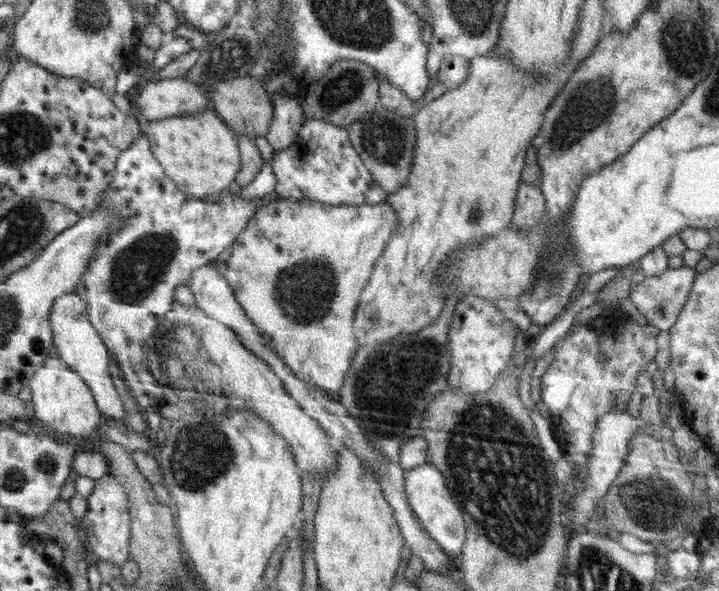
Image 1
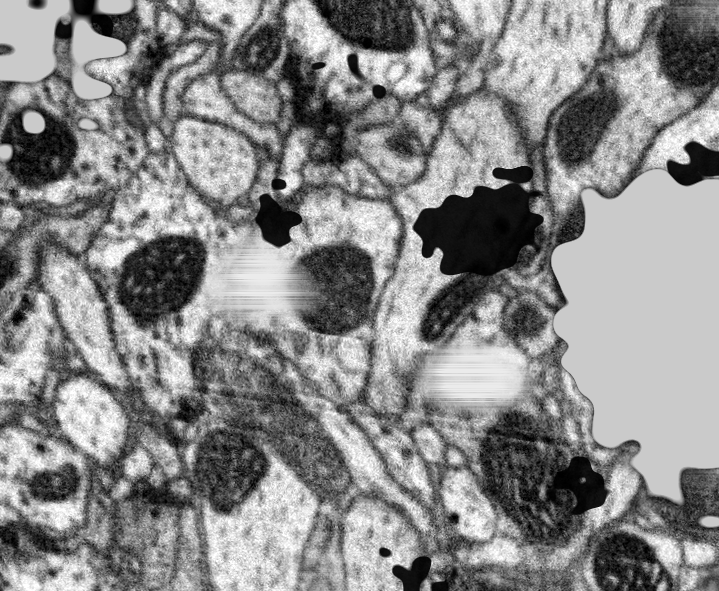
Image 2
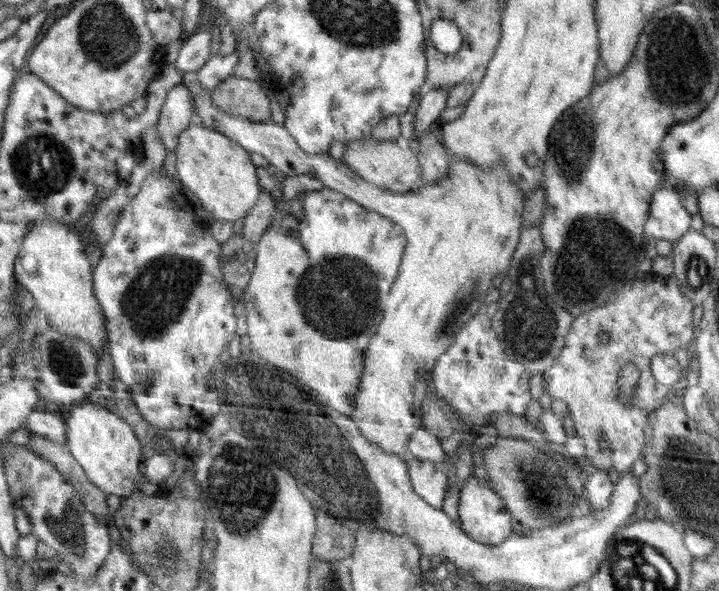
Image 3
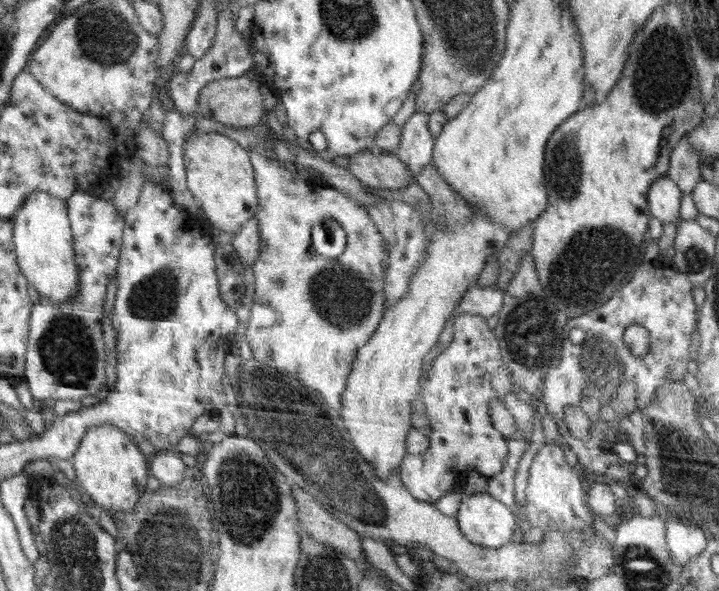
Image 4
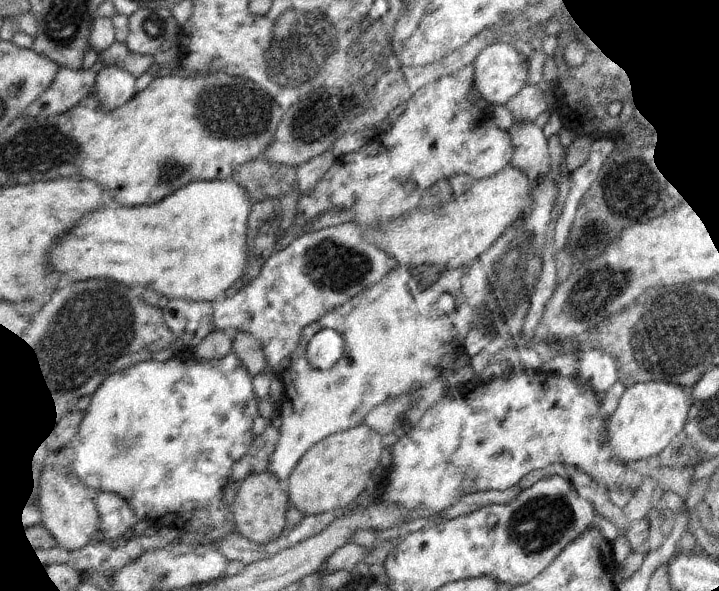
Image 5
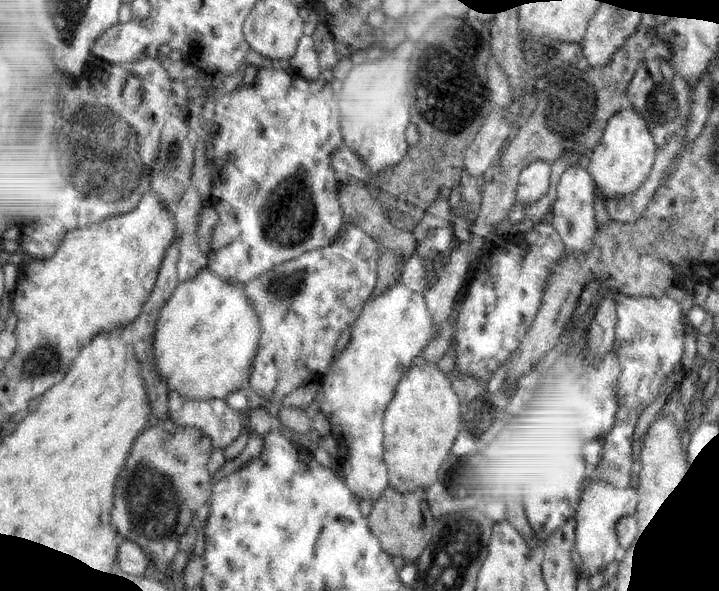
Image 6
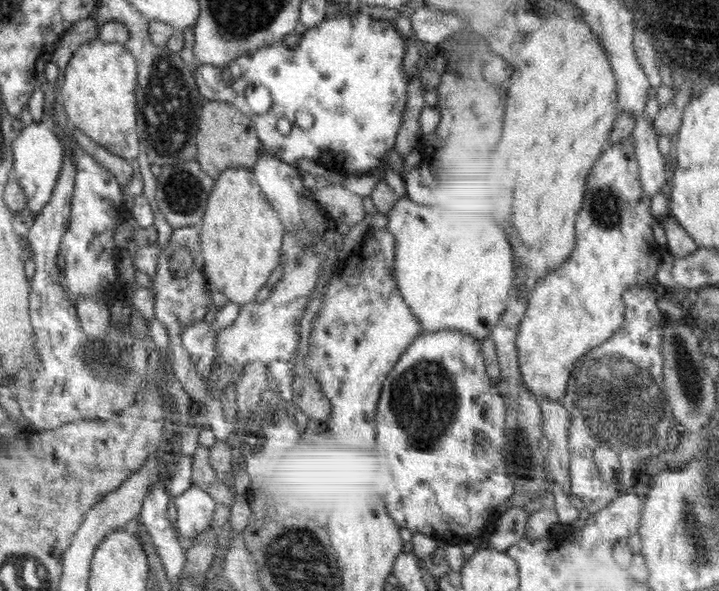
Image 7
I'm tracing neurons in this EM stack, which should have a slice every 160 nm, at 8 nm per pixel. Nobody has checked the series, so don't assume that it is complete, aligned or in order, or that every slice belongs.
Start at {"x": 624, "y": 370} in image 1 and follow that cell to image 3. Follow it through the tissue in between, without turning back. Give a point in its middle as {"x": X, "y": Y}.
{"x": 650, "y": 317}

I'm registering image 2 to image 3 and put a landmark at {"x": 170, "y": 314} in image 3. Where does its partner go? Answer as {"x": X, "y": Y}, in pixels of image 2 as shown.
{"x": 164, "y": 302}

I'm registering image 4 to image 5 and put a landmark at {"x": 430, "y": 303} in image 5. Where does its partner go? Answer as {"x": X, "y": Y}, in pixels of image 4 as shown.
{"x": 318, "y": 353}

